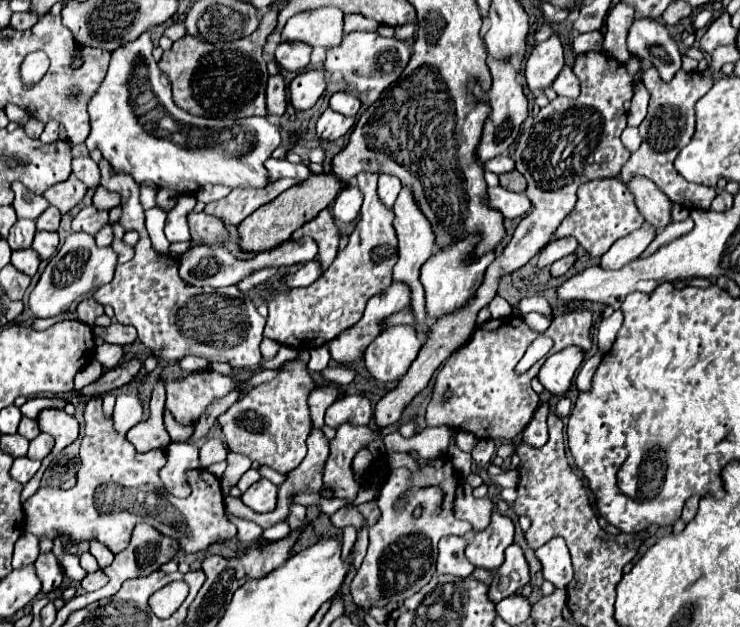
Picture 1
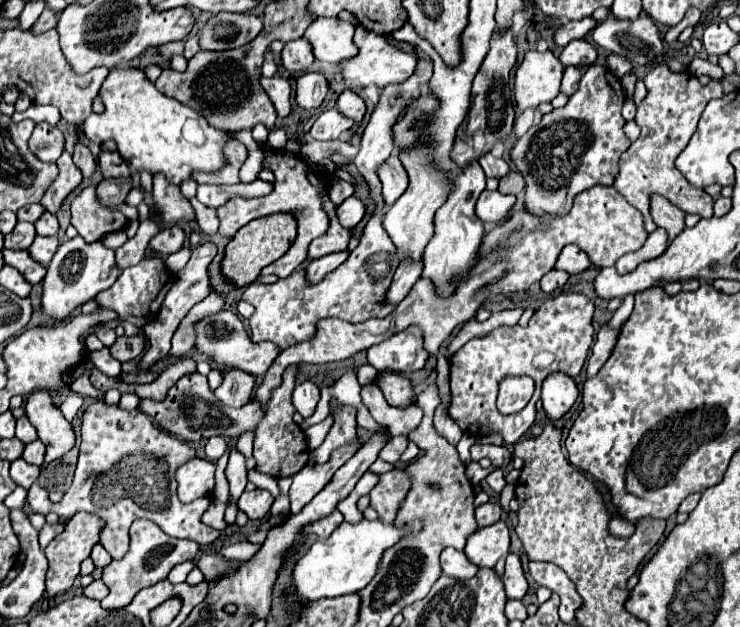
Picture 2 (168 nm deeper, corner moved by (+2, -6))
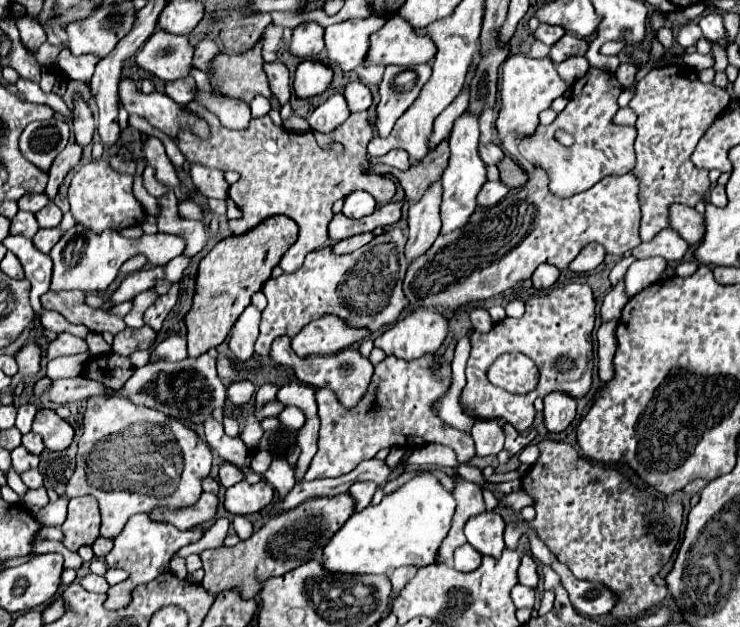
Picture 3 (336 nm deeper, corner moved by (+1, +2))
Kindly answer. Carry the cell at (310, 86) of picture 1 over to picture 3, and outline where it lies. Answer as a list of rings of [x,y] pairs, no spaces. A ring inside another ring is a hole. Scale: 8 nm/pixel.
[[[305,60],[297,66],[297,72],[295,72],[295,80],[293,80],[295,94],[299,98],[311,98],[311,96],[323,94],[329,88],[331,78],[333,78],[331,68],[313,60]]]

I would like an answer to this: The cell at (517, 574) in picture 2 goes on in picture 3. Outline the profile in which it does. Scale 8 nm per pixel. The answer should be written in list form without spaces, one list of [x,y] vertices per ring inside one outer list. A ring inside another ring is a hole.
[[[523,556],[523,558],[521,558],[521,566],[519,566],[519,570],[517,570],[517,576],[519,576],[519,584],[529,586],[529,588],[535,588],[535,586],[537,586],[539,576],[537,576],[535,560],[533,560],[531,556]]]

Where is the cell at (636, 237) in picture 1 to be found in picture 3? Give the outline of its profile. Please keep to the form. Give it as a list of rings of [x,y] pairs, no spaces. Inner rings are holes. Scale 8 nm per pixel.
[[[667,226],[653,240],[643,242],[637,248],[633,248],[631,250],[631,256],[637,258],[637,260],[661,256],[667,262],[675,262],[675,260],[681,260],[683,258],[683,254],[687,252],[687,248],[689,248],[689,244],[679,234],[675,234],[673,228]]]

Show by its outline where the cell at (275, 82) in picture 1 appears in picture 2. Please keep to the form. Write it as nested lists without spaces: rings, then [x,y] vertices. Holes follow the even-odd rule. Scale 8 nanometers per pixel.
[[[272,76],[272,78],[262,78],[260,84],[266,90],[266,94],[270,96],[278,116],[280,118],[288,116],[290,114],[290,92],[292,92],[288,80],[284,80],[280,76]]]

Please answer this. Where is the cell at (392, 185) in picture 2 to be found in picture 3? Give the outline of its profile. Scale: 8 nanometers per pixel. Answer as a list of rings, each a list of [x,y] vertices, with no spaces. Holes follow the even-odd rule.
[[[391,150],[385,156],[369,156],[369,160],[371,160],[371,164],[387,164],[397,170],[407,170],[411,166],[409,156],[403,150]]]

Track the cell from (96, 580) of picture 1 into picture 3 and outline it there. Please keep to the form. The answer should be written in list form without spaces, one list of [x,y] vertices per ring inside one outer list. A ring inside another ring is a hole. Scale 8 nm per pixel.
[[[87,574],[85,578],[81,578],[81,586],[89,592],[107,592],[109,590],[109,584],[103,576],[97,576],[97,574]]]

